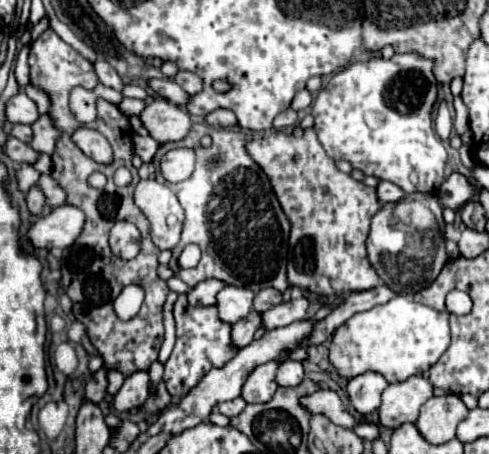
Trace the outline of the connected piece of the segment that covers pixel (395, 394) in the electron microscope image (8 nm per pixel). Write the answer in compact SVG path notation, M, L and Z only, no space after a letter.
M413 376L407 378L405 382L387 386L379 408L381 426L395 430L407 422L415 422L421 404L431 396L433 396L433 384L423 376Z

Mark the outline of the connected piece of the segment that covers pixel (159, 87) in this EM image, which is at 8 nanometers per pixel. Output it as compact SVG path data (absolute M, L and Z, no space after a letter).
M151 78L147 84L161 98L185 108L185 104L189 100L189 94L185 94L185 90L181 90L181 86L177 86L173 80L169 80L169 78Z

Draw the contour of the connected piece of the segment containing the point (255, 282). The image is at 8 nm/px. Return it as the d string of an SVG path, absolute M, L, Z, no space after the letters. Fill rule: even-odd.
M193 124L191 132L183 140L161 144L151 162L155 166L155 180L169 186L169 190L177 194L185 210L181 240L171 250L169 268L173 270L173 276L183 280L189 288L193 288L203 280L215 278L225 282L227 286L241 286L251 292L259 292L263 288L277 288L279 292L287 290L285 266L287 266L291 224L283 214L265 172L251 160L251 156L245 150L245 144L251 138L253 138L251 132L235 128ZM203 136L211 136L209 148L199 146L199 140ZM173 148L193 148L197 154L197 164L191 178L177 184L165 182L159 172L159 160ZM217 154L221 156L221 164L209 170L207 160ZM189 242L201 248L201 260L195 268L181 270L177 266L177 256Z

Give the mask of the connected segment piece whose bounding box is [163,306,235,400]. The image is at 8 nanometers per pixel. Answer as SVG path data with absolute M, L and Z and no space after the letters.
M215 306L205 310L203 308L183 310L181 314L183 314L181 318L177 316L177 342L169 360L165 362L165 376L163 376L173 400L183 398L189 392L189 388L193 388L211 368L223 366L235 354L229 340L231 326L225 326L225 322L217 318Z

